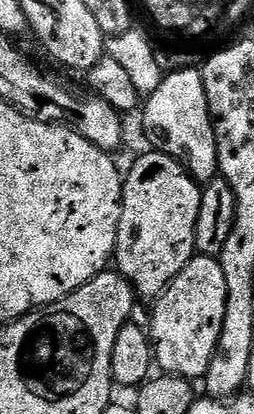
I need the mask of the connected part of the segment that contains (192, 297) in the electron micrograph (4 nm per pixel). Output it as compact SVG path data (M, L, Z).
M197 256L190 260L190 264L186 264L186 268L182 268L182 272L178 272L178 276L169 284L166 289L160 293L160 297L155 299L152 310L152 330L150 326L150 337L152 339L152 353L154 362L157 367L160 366L165 375L175 376L177 378L186 378L189 380L203 379L206 368L210 368L210 356L214 356L214 348L218 344L218 336L222 336L222 320L226 320L226 276L222 276L222 268L220 267L219 258L205 258Z

